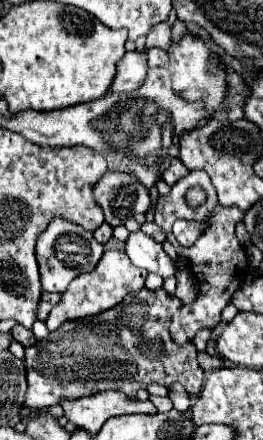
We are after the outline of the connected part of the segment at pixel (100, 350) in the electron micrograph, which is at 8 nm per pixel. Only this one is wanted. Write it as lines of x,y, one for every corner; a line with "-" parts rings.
141,289
139,293
127,297
123,305
117,305
115,309
109,309
101,313
99,317
87,317
83,321
71,321
59,331
49,333
49,337
37,341
35,345
25,349
25,371
27,371
27,393
23,407
29,409
47,409
51,405
59,405
59,399
63,397
83,397
99,391
123,391
127,397
135,397
139,389
149,387
151,383
159,383
163,387
169,387
171,383
181,383
191,395
197,395
203,387
205,371
197,363
197,349
193,341
187,341
185,345
177,345
171,339
169,323
175,311
181,309
181,301
167,293
165,289
159,289
151,293
149,289

